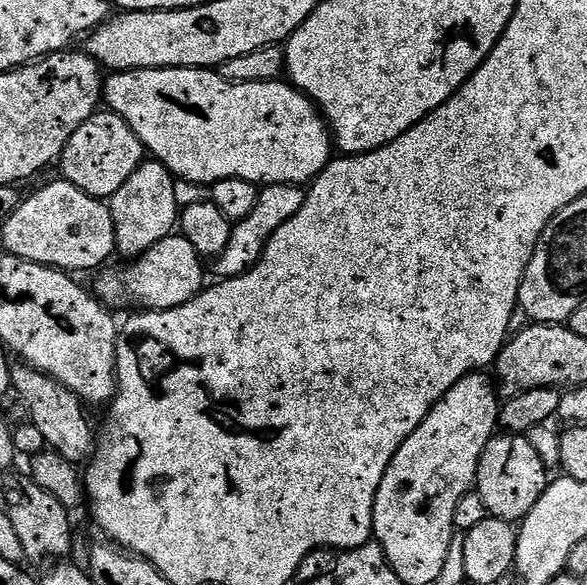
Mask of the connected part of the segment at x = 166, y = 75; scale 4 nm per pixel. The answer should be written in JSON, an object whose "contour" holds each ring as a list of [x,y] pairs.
{"contour":[[[145,67],[139,71],[107,74],[104,103],[128,124],[136,137],[140,137],[143,148],[162,163],[175,180],[205,185],[225,179],[243,179],[259,185],[306,185],[329,165],[332,158],[332,132],[326,120],[309,97],[286,81],[229,83],[214,69]]]}

